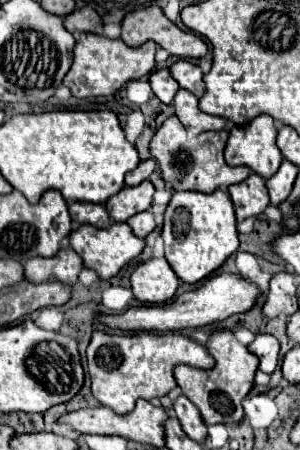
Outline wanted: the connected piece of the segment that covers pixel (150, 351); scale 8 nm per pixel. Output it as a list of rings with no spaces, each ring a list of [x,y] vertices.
[[[93,332],[87,346],[87,370],[91,378],[91,394],[107,408],[119,414],[133,410],[139,398],[153,400],[165,396],[175,388],[173,366],[187,364],[193,368],[211,368],[213,358],[195,340],[183,334],[155,334],[155,332],[135,332],[135,334],[105,334]]]

